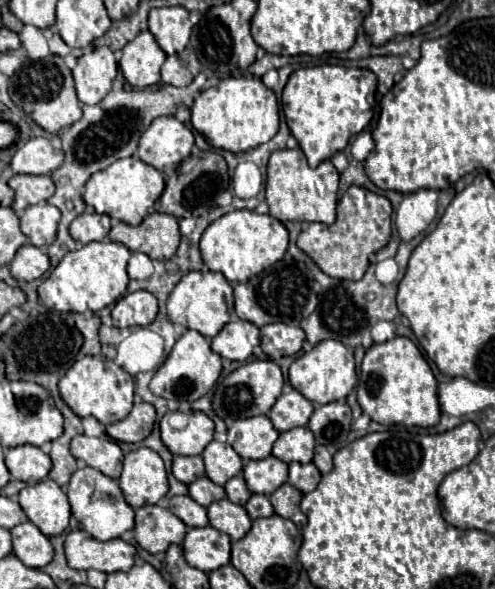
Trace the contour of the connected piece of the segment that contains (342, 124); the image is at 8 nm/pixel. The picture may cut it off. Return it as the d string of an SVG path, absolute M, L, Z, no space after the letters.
M324 64L300 68L290 74L282 92L284 118L312 168L344 150L350 138L368 126L372 120L374 96L376 76L370 70Z

